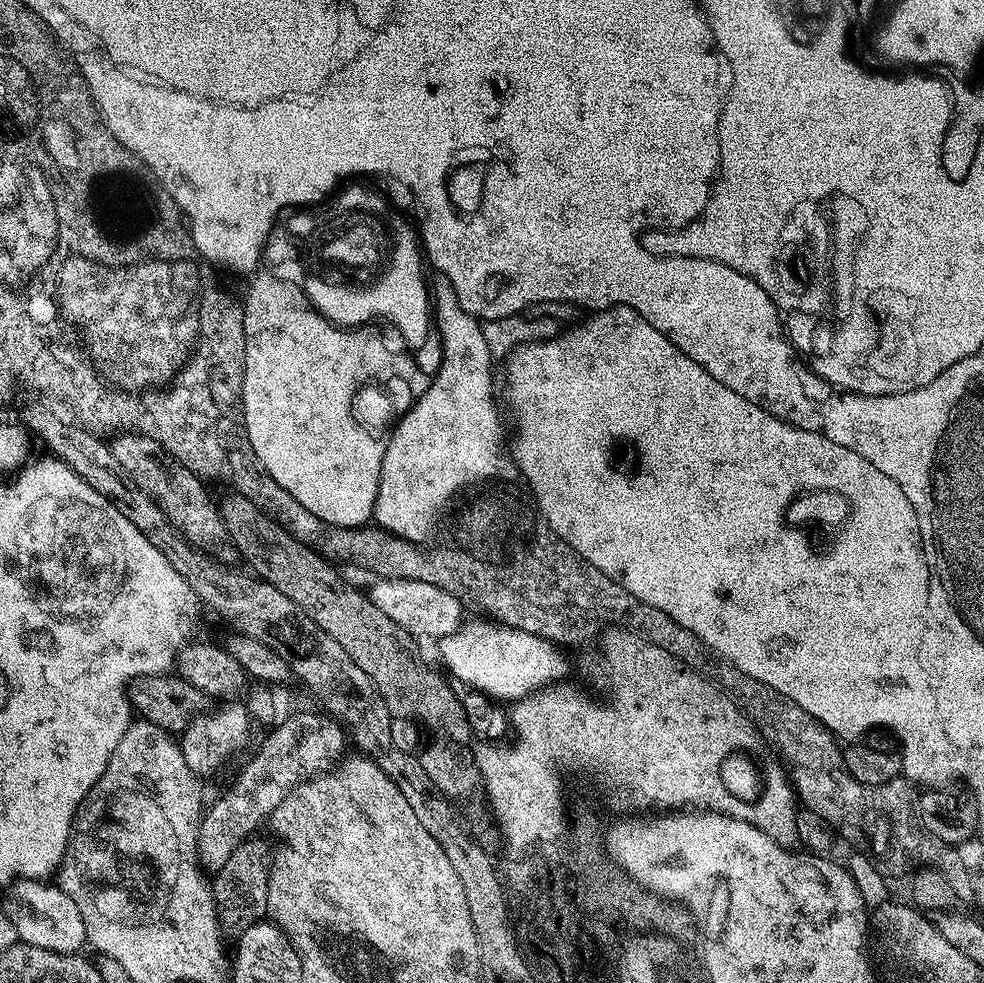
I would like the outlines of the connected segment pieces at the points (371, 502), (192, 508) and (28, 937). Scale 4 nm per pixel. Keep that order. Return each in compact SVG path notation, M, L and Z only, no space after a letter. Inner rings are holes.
M339 194L315 210L293 211L288 214L293 216L285 215L268 235L260 266L253 275L256 277L242 303L246 366L240 403L252 453L266 474L323 524L333 528L363 528L371 521L368 519L372 512L374 516L377 511L376 499L388 439L392 437L396 421L422 395L430 378L440 368L441 350L439 335L429 335L423 348L415 353L415 364L407 351L391 348L378 333L371 332L371 327L334 324L317 310L308 293L311 280L343 281L344 252L350 253L348 264L354 270L362 269L364 258L364 248L356 248L356 242L348 242L348 236L365 232L361 224L356 224L360 212L352 208L352 216L348 216L348 208L340 212L336 204L340 204Z
M121 431L113 440L110 447L114 458L122 465L122 470L134 478L134 482L143 490L166 514L170 523L180 531L181 536L193 546L209 546L228 540L228 531L220 517L217 501L212 500L203 479L186 467L167 448L163 448L157 440L142 436L138 432Z
M21 880L7 889L8 897L2 900L2 907L14 926L19 943L42 946L42 950L52 950L76 954L86 944L86 926L74 898L70 898L55 883L35 880Z

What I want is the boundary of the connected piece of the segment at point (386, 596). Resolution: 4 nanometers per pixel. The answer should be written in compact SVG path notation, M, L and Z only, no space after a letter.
M380 578L375 582L377 584L370 589L370 595L378 610L382 610L386 618L390 618L414 638L425 636L432 642L438 642L444 636L454 636L461 631L460 623L464 620L466 609L458 602L458 598L454 598L454 594L446 594L446 590L421 580Z

